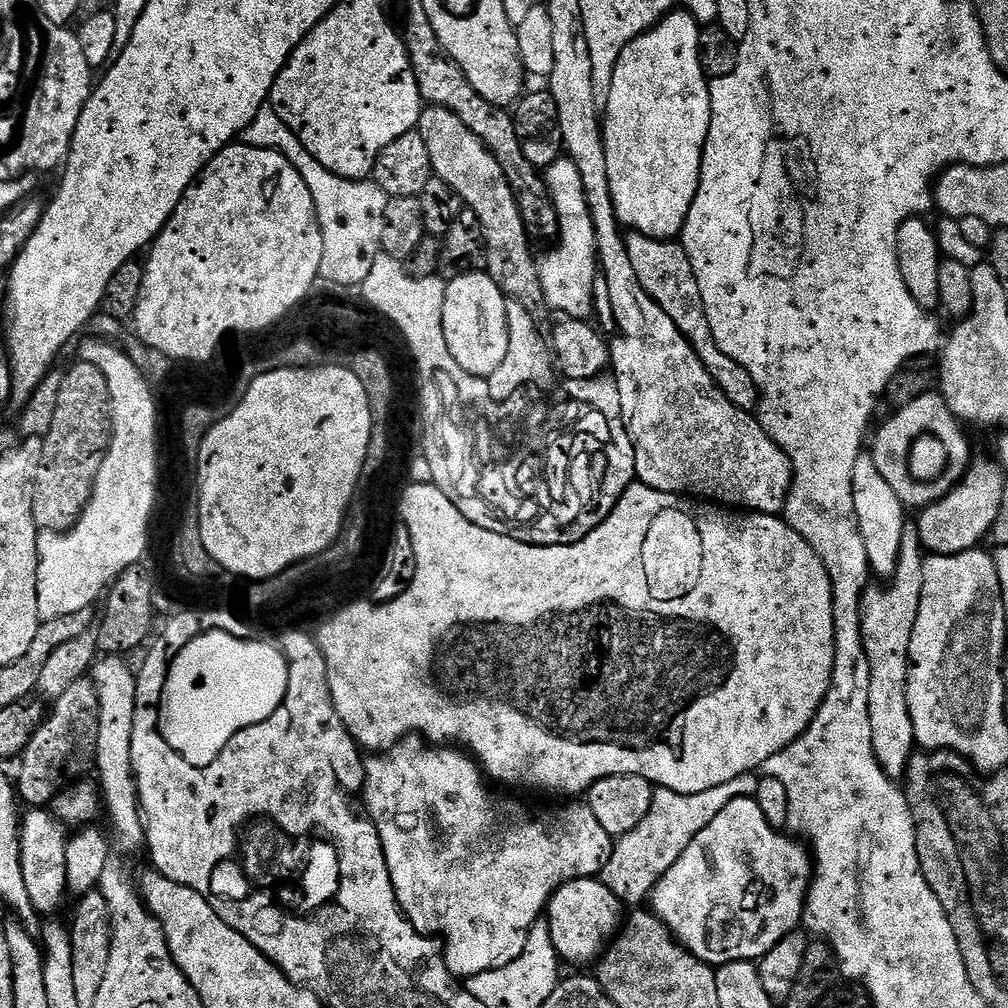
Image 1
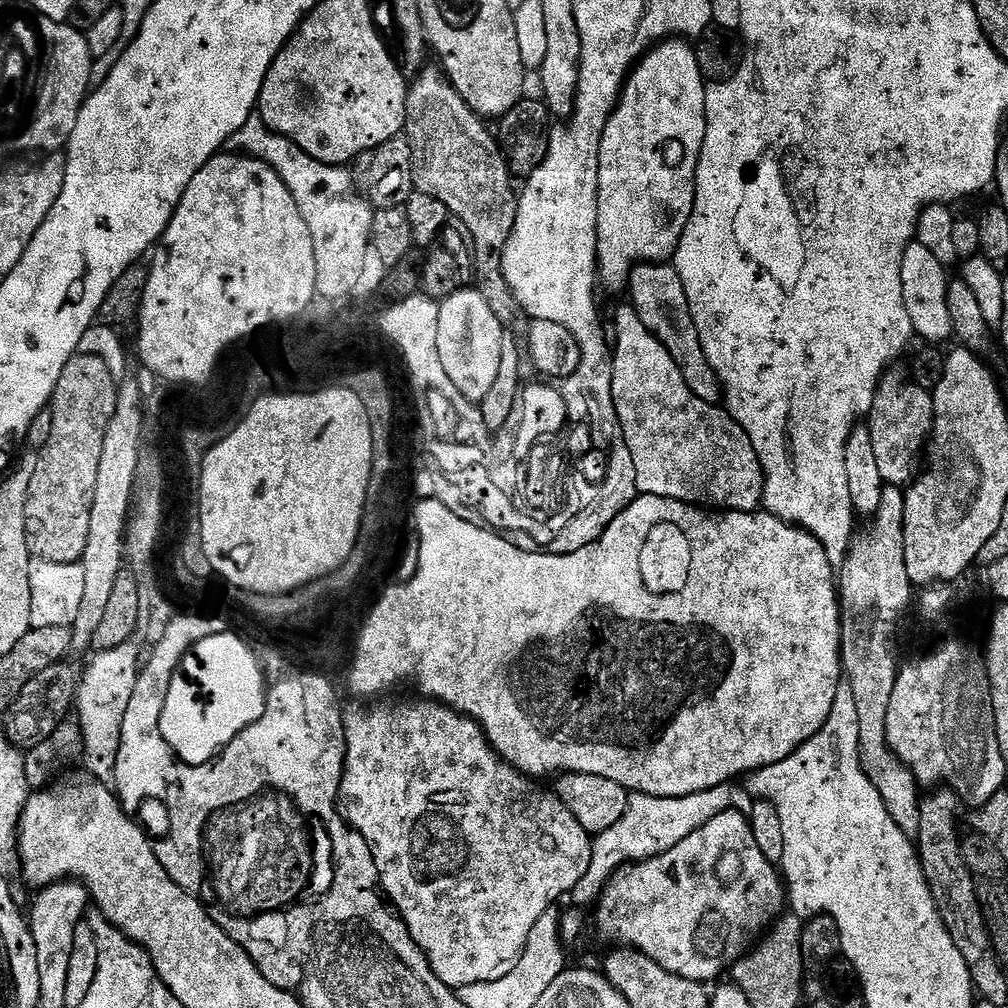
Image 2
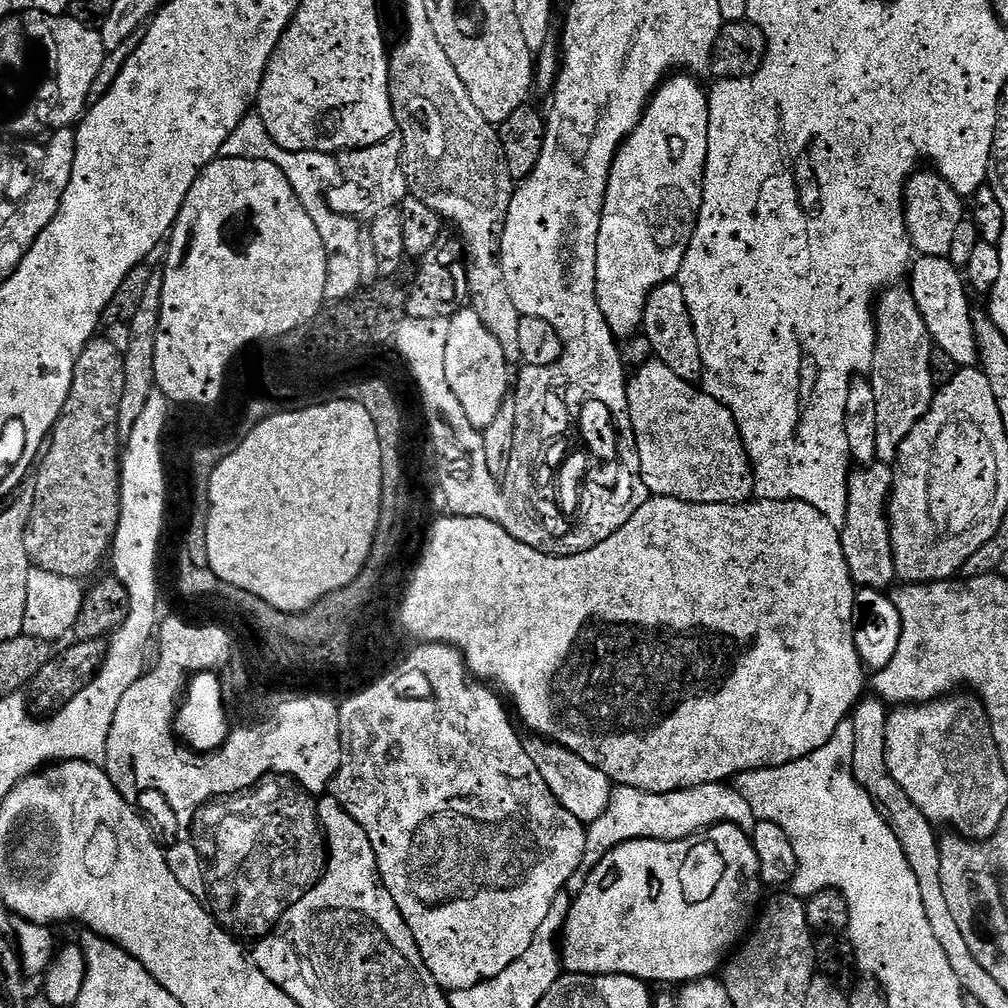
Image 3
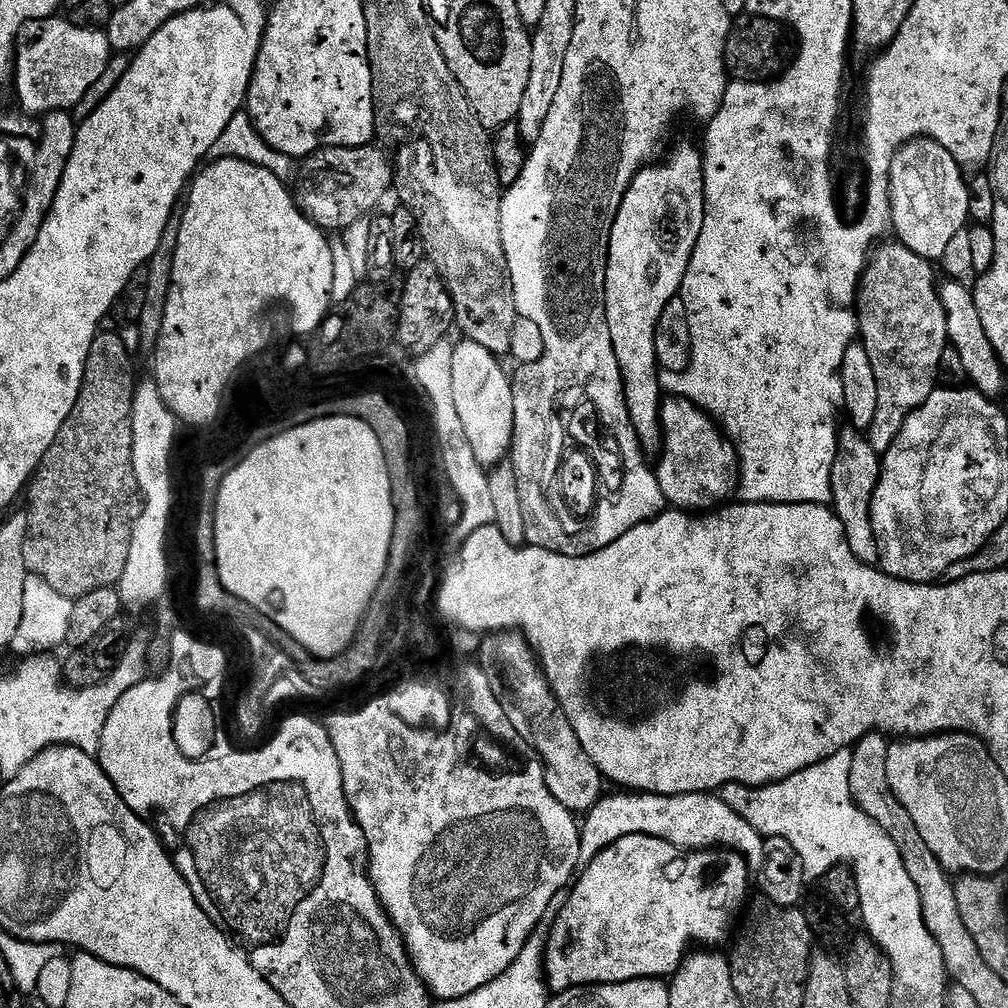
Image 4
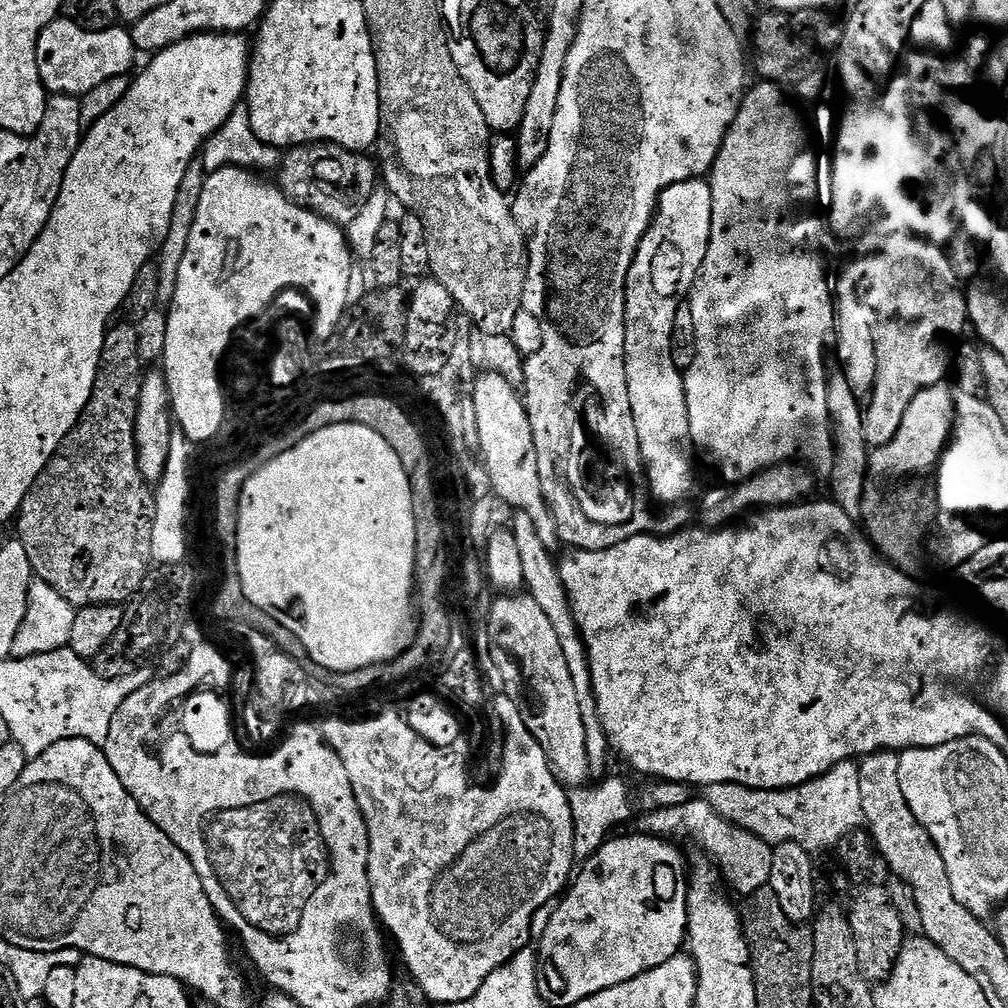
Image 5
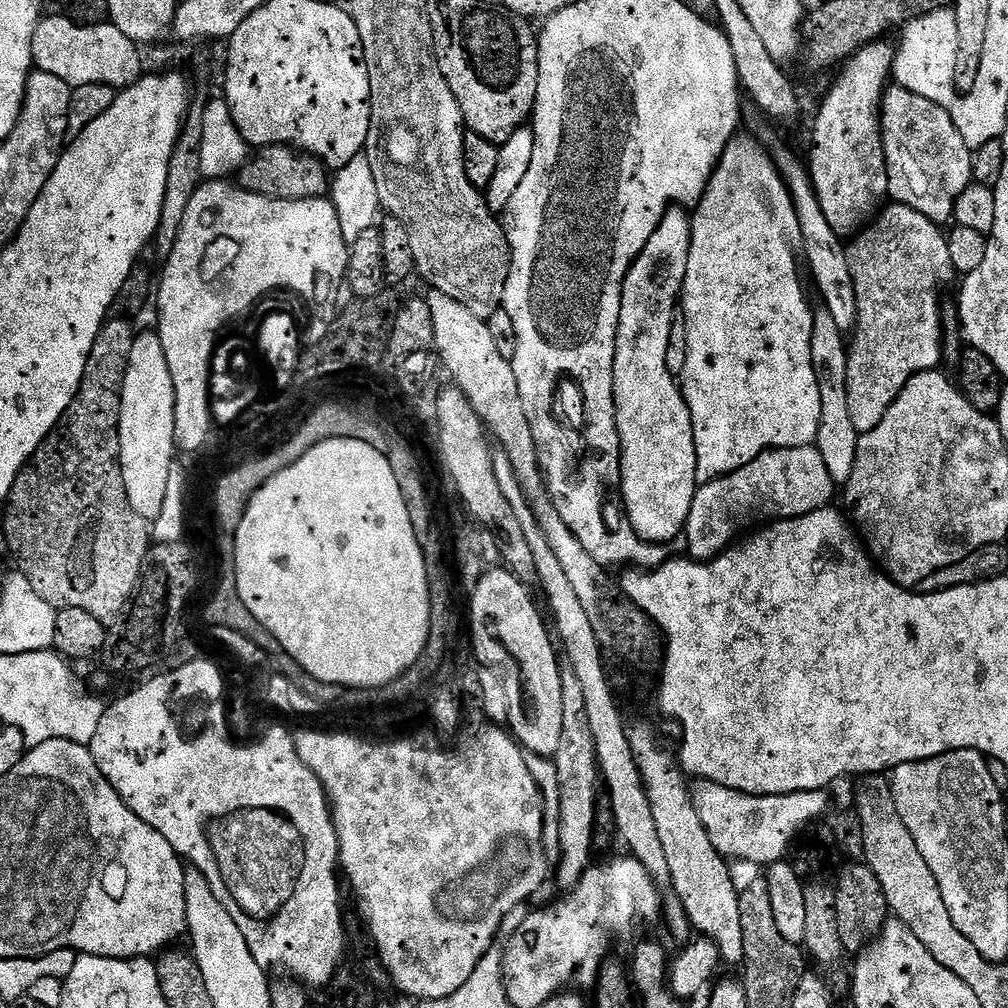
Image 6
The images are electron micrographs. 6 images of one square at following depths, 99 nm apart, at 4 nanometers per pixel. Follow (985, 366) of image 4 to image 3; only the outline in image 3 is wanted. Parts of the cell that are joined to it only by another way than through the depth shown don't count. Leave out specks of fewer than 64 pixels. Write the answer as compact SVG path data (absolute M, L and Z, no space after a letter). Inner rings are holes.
M920 256L911 265L910 291L928 326L932 343L956 363L956 366L972 366L978 360L978 345L974 331L974 319L968 309L968 292L961 269L943 256Z

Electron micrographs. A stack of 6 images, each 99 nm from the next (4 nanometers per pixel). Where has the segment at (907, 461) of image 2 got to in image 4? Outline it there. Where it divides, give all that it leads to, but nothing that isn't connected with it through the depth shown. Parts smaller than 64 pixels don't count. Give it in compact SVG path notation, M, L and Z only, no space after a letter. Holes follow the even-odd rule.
M884 242L875 249L864 275L860 277L858 293L858 326L864 348L870 354L874 366L874 378L878 378L878 414L872 428L887 438L895 437L902 430L909 414L930 398L941 379L942 354L950 347L948 339L948 314L940 297L938 279L933 261L919 256L905 244Z

